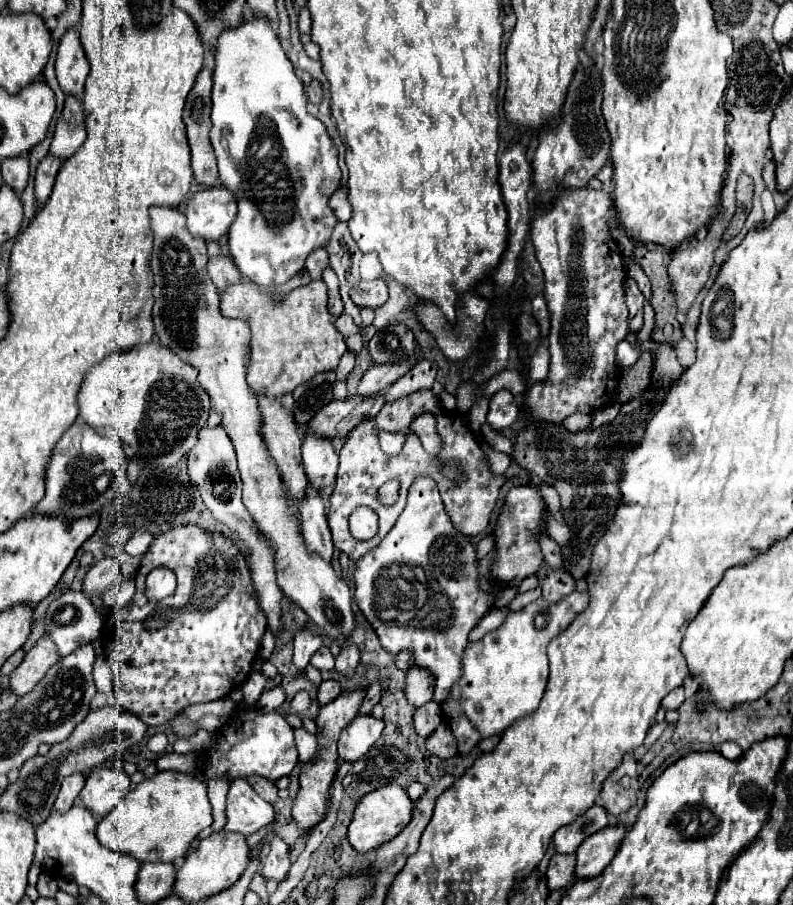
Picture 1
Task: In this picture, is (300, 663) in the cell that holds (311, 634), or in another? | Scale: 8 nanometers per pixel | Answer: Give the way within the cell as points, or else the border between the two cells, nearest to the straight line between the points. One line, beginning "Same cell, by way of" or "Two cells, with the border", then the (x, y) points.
Same cell, by way of (300, 648)

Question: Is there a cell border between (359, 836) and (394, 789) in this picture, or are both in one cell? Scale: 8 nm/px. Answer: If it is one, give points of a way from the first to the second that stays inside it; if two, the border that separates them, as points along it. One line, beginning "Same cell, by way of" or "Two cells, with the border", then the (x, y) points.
Same cell, by way of (382, 825)

